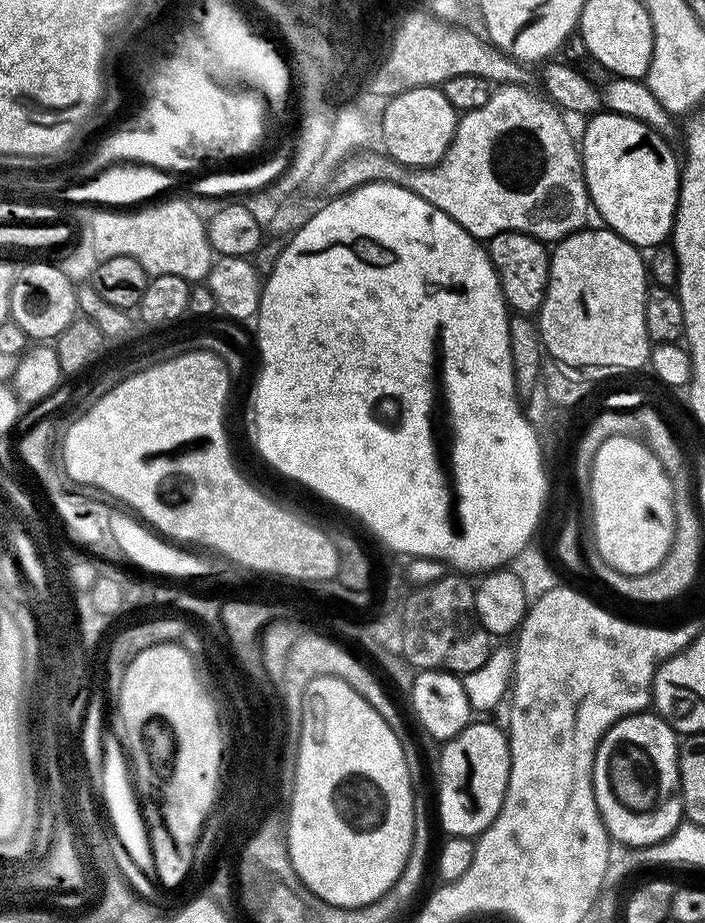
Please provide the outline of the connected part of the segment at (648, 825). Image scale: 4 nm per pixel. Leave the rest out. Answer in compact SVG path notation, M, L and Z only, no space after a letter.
M648 710L623 717L601 738L593 758L593 794L613 841L646 847L662 843L677 828L684 816L679 757L676 729Z

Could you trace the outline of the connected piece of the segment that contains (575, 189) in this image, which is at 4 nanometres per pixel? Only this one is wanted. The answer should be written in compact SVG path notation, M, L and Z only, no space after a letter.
M504 84L493 91L490 102L486 102L486 106L478 106L478 110L465 112L457 119L456 133L452 139L452 145L449 146L448 153L437 164L432 165L430 168L407 168L405 164L400 164L383 151L356 151L351 156L346 157L335 168L334 175L330 180L330 185L332 184L333 188L331 191L336 194L343 194L351 192L353 188L361 188L364 184L397 184L414 194L418 194L418 198L426 198L426 202L430 202L430 206L442 210L442 214L447 219L458 222L458 226L462 230L466 230L468 235L472 236L475 240L487 242L492 237L503 232L521 232L522 234L530 234L536 240L559 242L585 227L587 212L590 209L588 187L584 185L584 161L580 155L578 140L577 137L572 137L572 132L568 129L568 124L564 119L566 119L565 113L556 107L547 95L531 88L524 88L522 85Z

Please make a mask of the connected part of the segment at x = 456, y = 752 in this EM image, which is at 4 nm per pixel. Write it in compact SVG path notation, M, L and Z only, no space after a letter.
M477 722L468 723L467 726L452 740L443 745L440 752L440 816L438 812L438 824L445 828L449 837L471 837L476 838L480 833L487 830L491 823L498 818L499 811L502 810L503 800L506 798L507 784L510 782L511 770L511 750L508 745L508 733L503 727L496 724L477 724Z

